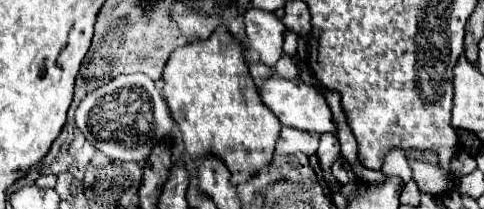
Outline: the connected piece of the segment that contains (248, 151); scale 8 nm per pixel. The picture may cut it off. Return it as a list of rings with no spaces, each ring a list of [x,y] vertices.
[[[221,25],[209,39],[175,49],[165,65],[163,81],[171,117],[179,125],[185,149],[193,159],[207,151],[217,153],[231,171],[235,185],[245,183],[271,161],[281,123],[261,101],[245,61],[245,47],[227,27]]]

